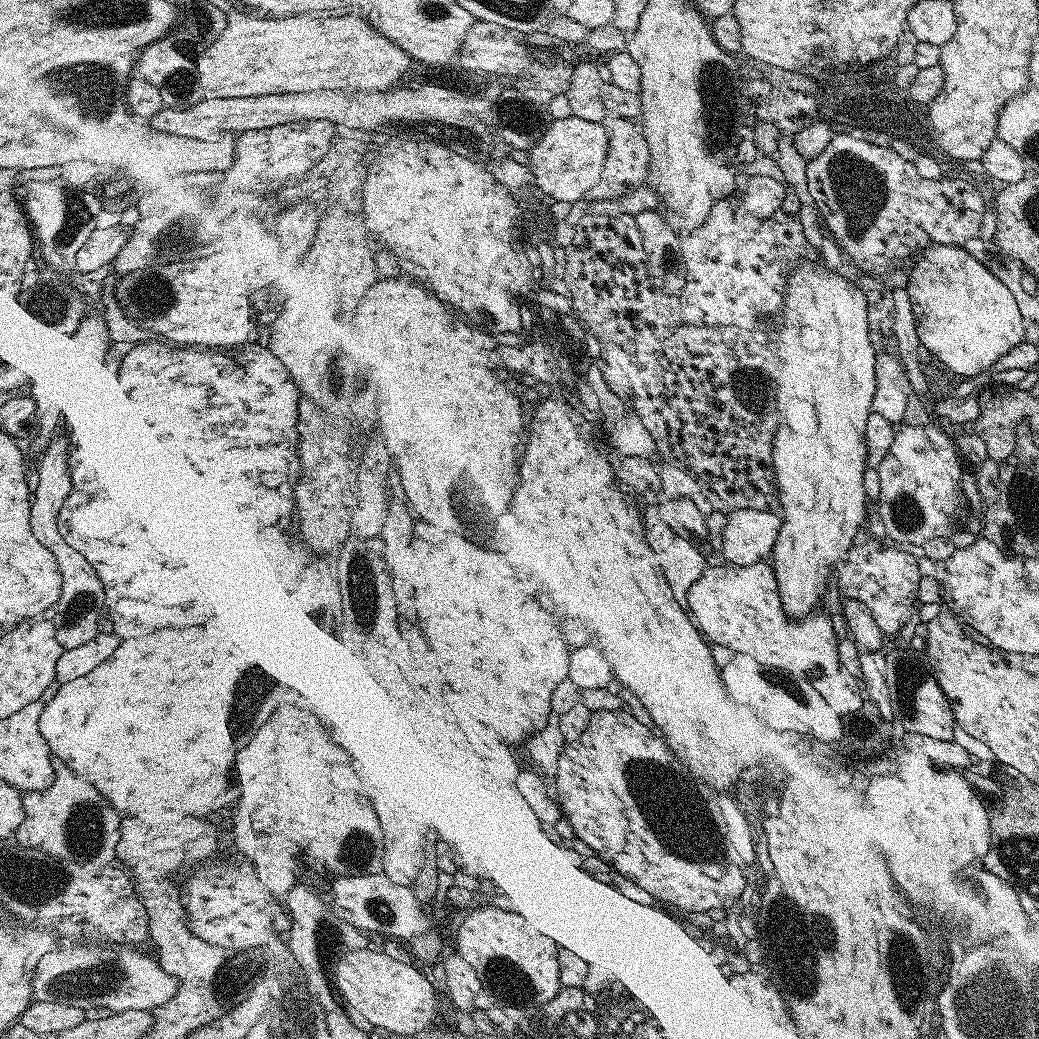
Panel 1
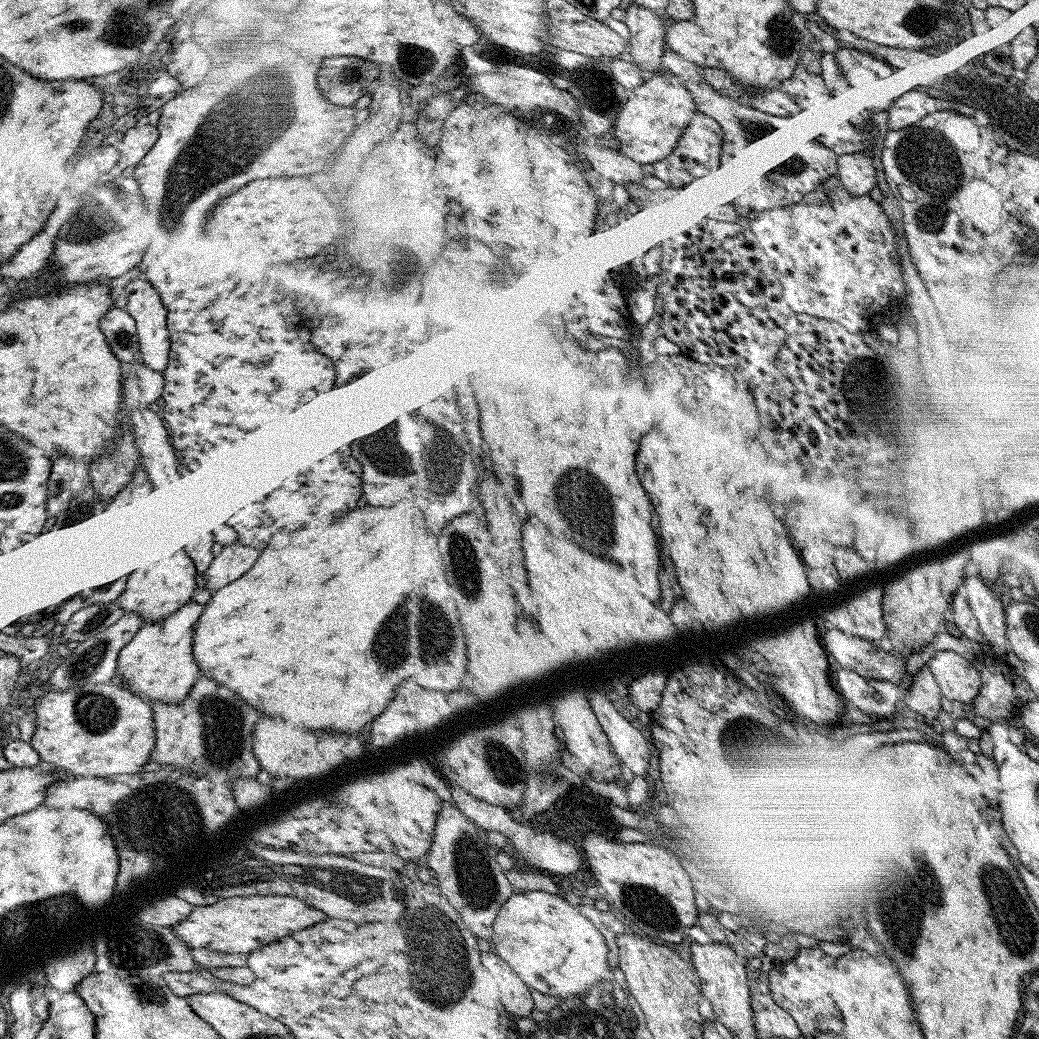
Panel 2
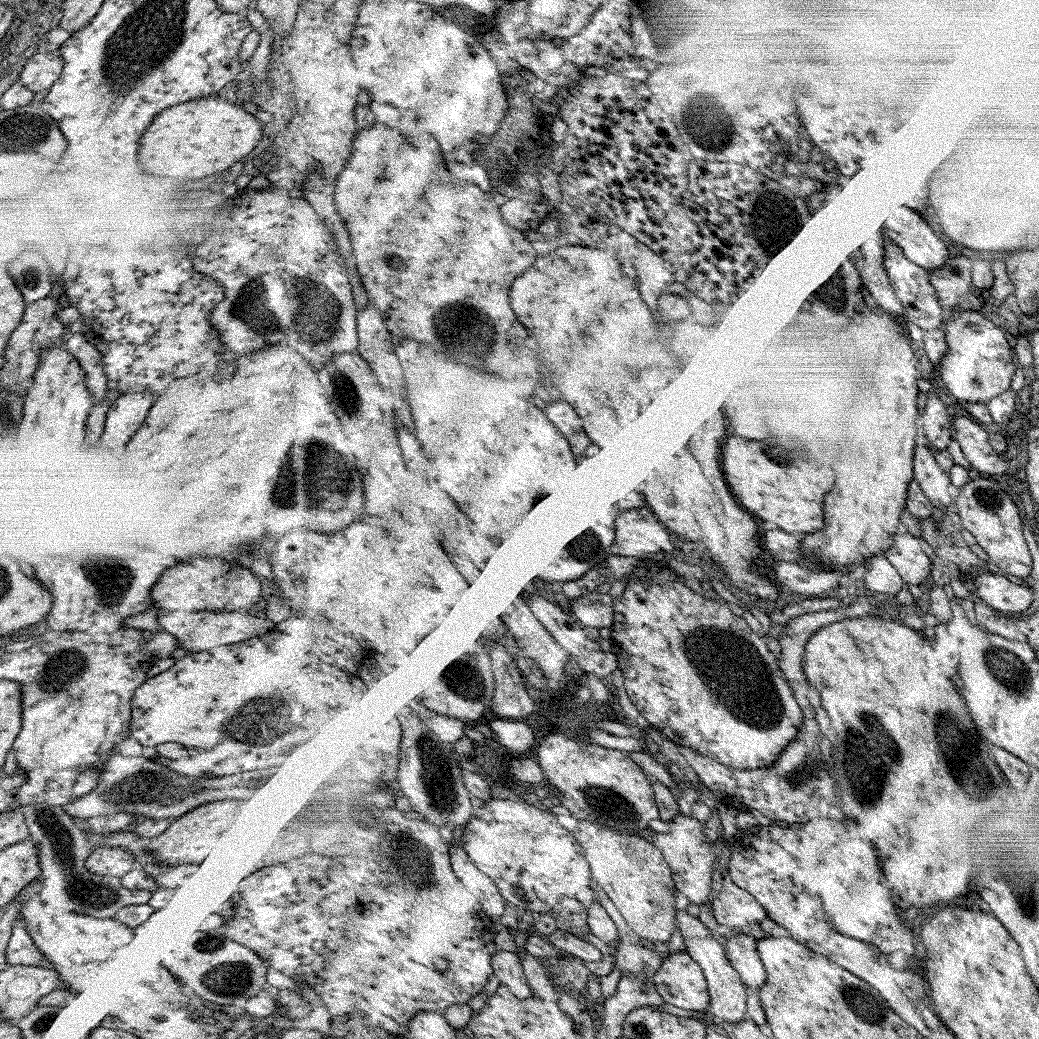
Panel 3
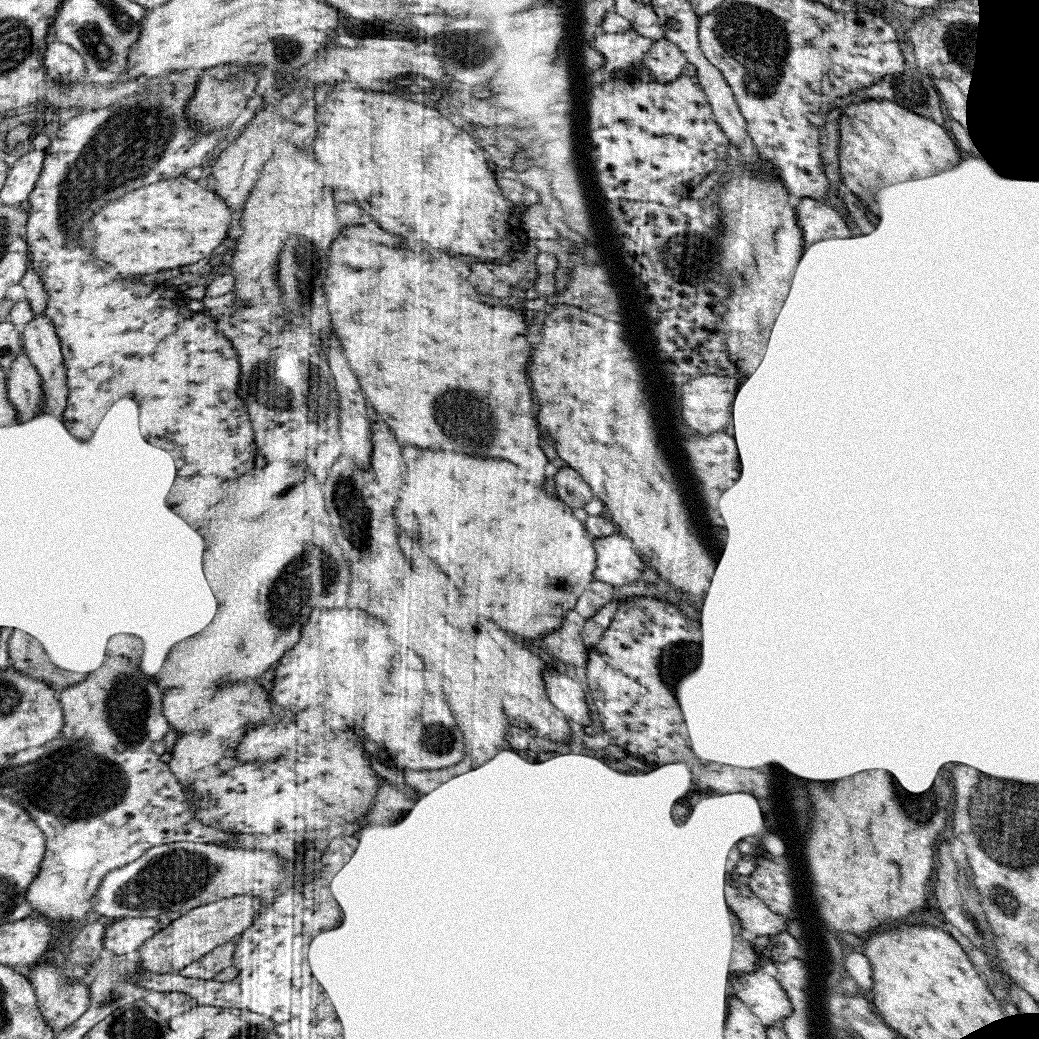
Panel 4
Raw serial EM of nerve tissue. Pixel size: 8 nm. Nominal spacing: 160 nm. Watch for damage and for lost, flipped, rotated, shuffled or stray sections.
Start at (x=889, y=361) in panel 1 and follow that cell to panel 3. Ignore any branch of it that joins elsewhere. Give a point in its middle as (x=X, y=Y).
(x=905, y=228)

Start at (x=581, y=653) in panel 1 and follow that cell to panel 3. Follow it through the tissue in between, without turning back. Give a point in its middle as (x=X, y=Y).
(x=640, y=533)

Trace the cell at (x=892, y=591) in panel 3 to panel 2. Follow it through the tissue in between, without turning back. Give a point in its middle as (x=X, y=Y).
(x=926, y=696)

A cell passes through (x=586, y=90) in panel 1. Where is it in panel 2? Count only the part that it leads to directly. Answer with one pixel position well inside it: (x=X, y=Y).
(x=648, y=32)

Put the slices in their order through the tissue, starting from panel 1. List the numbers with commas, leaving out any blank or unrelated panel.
1, 4, 2, 3

